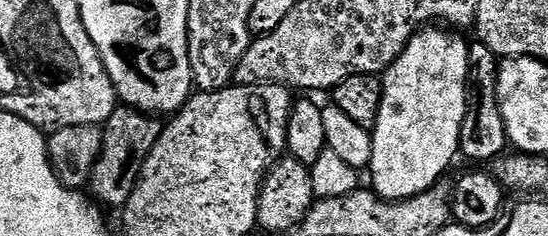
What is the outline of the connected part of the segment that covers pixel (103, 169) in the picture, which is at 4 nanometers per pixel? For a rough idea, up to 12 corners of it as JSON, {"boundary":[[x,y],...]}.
{"boundary":[[115,108],[88,177],[99,205],[121,210],[162,133],[161,119]]}

